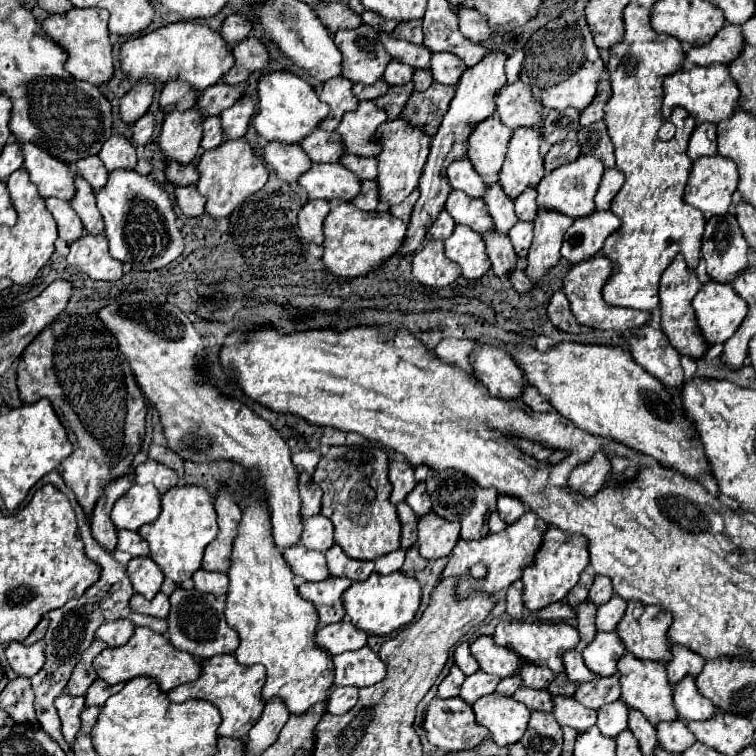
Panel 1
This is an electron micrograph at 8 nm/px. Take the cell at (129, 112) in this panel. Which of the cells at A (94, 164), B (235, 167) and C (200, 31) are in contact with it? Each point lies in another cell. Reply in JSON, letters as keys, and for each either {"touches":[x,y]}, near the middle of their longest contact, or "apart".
{"A":"apart","B":"apart","C":{"touches":[147,80]}}

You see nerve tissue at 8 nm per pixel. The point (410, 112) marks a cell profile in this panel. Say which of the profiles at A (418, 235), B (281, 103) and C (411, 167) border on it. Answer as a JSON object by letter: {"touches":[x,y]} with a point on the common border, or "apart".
{"A":{"touches":[447,110]},"B":"apart","C":{"touches":[414,126]}}

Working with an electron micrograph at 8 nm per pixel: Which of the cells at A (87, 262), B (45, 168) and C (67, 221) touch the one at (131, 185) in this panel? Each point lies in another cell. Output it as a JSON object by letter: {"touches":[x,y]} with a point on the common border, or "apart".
{"A":{"touches":[110,254]},"B":"apart","C":"apart"}

